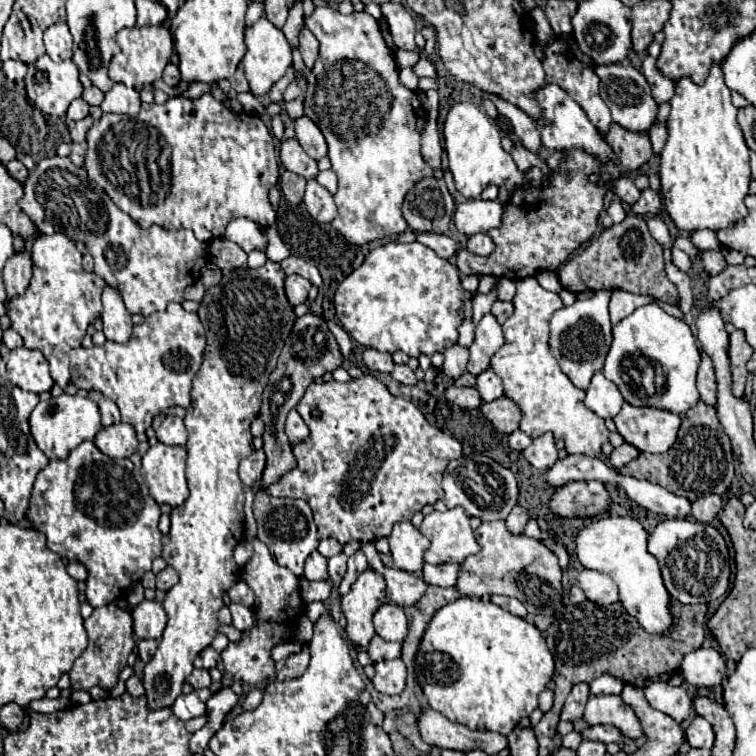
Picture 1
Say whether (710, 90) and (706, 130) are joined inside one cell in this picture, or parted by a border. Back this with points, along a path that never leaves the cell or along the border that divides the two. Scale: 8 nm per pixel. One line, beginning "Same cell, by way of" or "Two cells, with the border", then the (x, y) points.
Same cell, by way of (718, 111)

